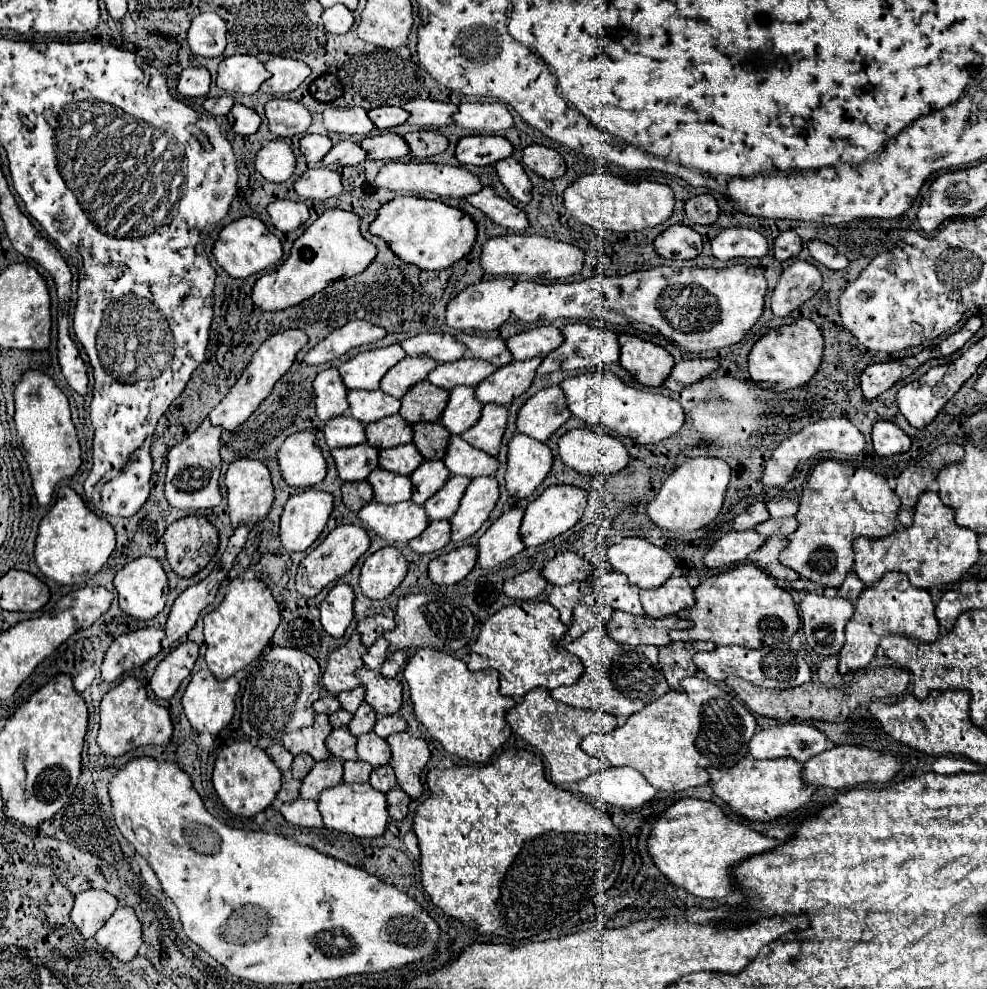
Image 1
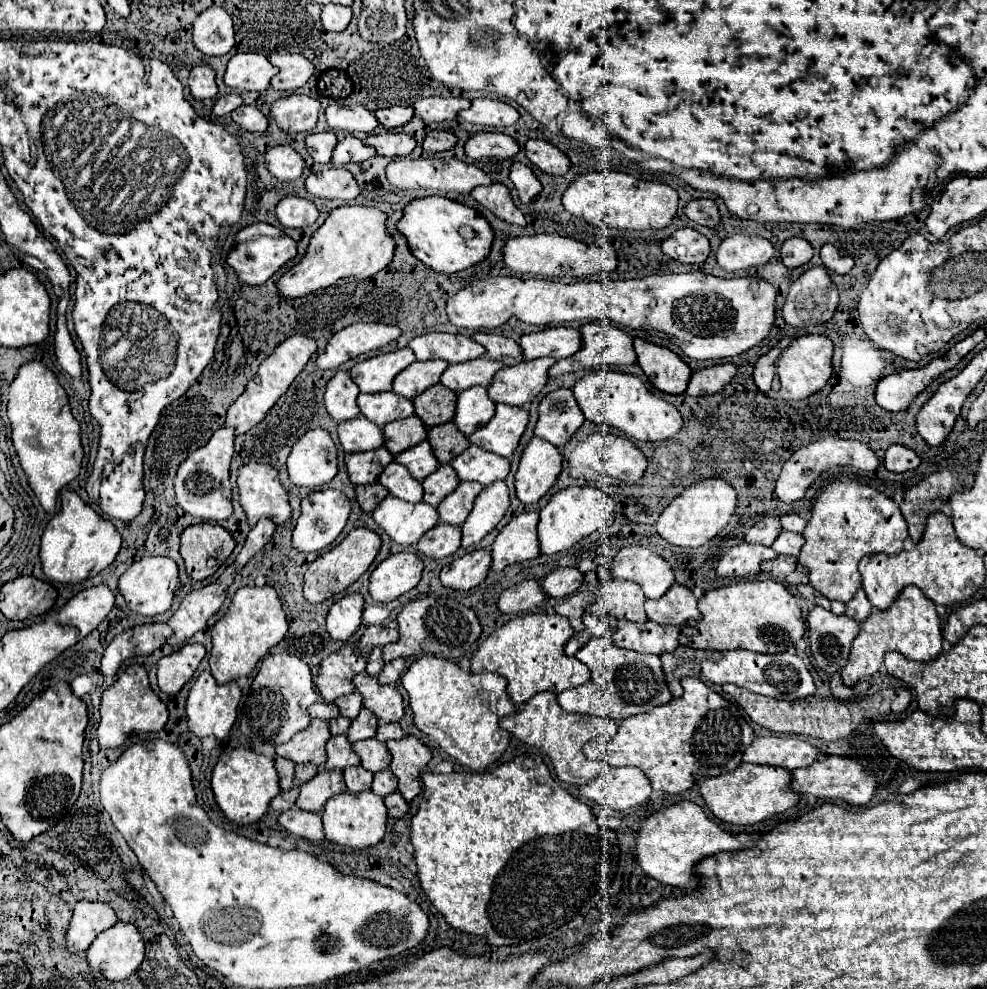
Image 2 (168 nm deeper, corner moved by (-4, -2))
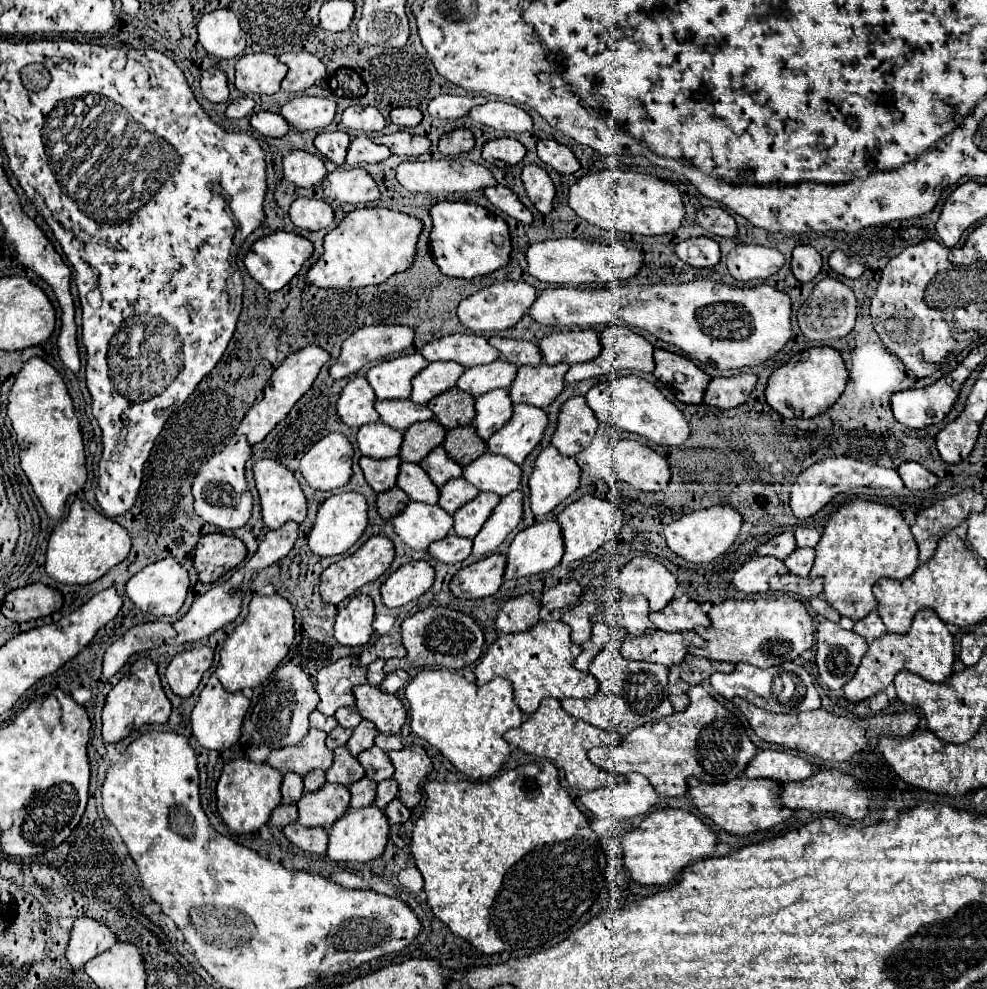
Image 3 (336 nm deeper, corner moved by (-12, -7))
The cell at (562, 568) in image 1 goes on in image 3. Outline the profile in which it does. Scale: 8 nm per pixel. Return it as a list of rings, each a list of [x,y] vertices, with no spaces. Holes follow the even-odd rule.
[[[570,580],[566,584],[558,584],[552,586],[550,590],[546,590],[542,594],[542,606],[546,606],[548,610],[560,610],[566,606],[572,606],[580,600],[582,596],[582,586],[576,580]]]

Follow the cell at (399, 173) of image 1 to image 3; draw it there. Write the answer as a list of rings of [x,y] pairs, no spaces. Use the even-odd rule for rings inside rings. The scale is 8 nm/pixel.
[[[466,158],[402,162],[396,170],[396,180],[410,192],[430,192],[430,194],[436,194],[436,192],[444,192],[444,194],[448,194],[448,192],[474,192],[474,190],[482,190],[482,188],[498,184],[488,168],[484,168],[482,164],[470,162]]]

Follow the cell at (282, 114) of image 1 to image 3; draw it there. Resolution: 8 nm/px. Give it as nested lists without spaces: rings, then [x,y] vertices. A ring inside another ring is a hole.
[[[300,96],[282,106],[282,116],[298,132],[324,130],[332,122],[334,114],[336,114],[336,102],[328,98]]]

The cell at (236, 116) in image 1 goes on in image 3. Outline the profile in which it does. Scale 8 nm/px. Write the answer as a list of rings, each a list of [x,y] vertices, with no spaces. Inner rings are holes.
[[[258,112],[250,116],[250,126],[256,128],[260,134],[264,136],[272,136],[272,138],[280,138],[288,132],[288,122],[274,112]]]

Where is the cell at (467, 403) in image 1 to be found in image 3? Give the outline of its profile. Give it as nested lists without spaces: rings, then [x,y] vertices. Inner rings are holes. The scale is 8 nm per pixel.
[[[492,390],[476,398],[474,428],[482,440],[488,440],[496,430],[500,430],[512,416],[512,402],[508,390]]]

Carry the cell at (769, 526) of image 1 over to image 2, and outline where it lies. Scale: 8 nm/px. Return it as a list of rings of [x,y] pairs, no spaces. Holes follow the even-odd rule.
[[[782,531],[780,537],[776,539],[776,543],[772,545],[772,549],[778,553],[778,555],[790,555],[790,557],[798,557],[800,555],[800,549],[804,545],[804,537],[802,535],[794,535],[794,533],[788,533],[788,531]]]

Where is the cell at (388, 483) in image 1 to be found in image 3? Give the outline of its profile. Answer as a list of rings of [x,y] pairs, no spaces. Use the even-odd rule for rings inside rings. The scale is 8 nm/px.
[[[402,462],[396,486],[404,490],[410,500],[424,502],[424,504],[438,502],[438,486],[428,478],[428,474],[418,464]]]

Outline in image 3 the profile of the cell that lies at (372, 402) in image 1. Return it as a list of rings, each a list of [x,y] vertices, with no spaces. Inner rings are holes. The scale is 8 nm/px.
[[[410,398],[406,400],[376,400],[374,404],[380,420],[394,430],[406,432],[414,422],[432,420],[434,414],[428,410],[426,404],[416,404]]]

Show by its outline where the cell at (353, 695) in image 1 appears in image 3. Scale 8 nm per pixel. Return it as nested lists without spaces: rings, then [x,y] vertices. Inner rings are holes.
[[[348,706],[348,708],[338,708],[334,716],[336,716],[336,720],[340,722],[340,726],[344,726],[344,728],[356,728],[356,726],[360,724],[360,720],[362,720],[360,712],[356,710],[356,706]]]

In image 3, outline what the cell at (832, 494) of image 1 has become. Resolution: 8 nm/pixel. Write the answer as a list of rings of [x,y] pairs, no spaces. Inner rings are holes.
[[[856,498],[852,502],[846,502],[836,510],[836,514],[824,526],[822,538],[820,538],[820,542],[816,544],[814,550],[816,550],[816,560],[814,560],[810,578],[822,576],[824,578],[822,596],[828,600],[828,604],[840,616],[848,616],[852,620],[864,618],[866,614],[870,614],[876,608],[876,598],[872,594],[872,586],[880,578],[904,580],[918,566],[918,546],[916,546],[916,540],[910,532],[910,526],[904,522],[902,514],[892,506],[886,506],[886,504],[880,504],[880,502],[870,502],[870,500],[864,500],[864,498]]]

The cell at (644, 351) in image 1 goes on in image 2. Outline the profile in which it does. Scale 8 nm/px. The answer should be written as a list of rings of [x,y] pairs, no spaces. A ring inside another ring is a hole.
[[[634,339],[638,365],[652,385],[670,395],[682,395],[692,377],[692,369],[670,349],[658,347],[644,339]]]

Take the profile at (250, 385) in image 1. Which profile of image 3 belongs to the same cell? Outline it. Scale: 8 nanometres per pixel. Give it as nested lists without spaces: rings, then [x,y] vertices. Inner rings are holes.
[[[306,346],[294,354],[290,354],[274,372],[272,372],[272,378],[268,380],[266,388],[264,388],[264,398],[254,404],[244,420],[240,422],[238,426],[238,434],[244,434],[248,438],[250,444],[256,444],[256,442],[262,442],[266,438],[266,434],[280,422],[286,418],[286,414],[290,412],[290,408],[300,400],[300,396],[312,386],[312,382],[316,380],[320,368],[328,362],[328,352],[318,348],[318,346]]]

